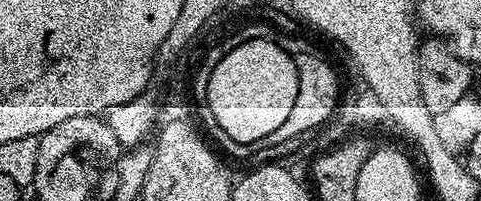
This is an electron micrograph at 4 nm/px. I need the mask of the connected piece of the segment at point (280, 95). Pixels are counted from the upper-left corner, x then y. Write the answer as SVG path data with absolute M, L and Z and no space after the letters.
M275 39L250 40L234 49L232 54L225 57L223 63L217 66L216 72L210 74L206 89L206 107L215 115L224 135L235 140L256 140L256 136L272 132L272 128L276 128L276 124L280 124L280 120L288 116L288 108L292 108L292 96L296 96L296 72L292 72L291 57L292 54L284 50Z

